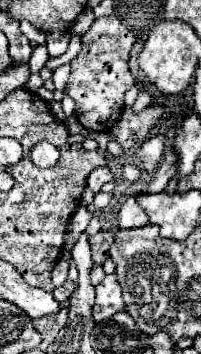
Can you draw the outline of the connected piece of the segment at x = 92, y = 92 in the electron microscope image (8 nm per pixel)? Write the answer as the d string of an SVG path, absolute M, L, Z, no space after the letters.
M115 16L97 18L81 38L81 50L71 60L71 76L65 92L75 100L77 120L93 132L109 132L123 112L123 94L135 86L129 72L129 52L135 44L135 34L123 26Z

